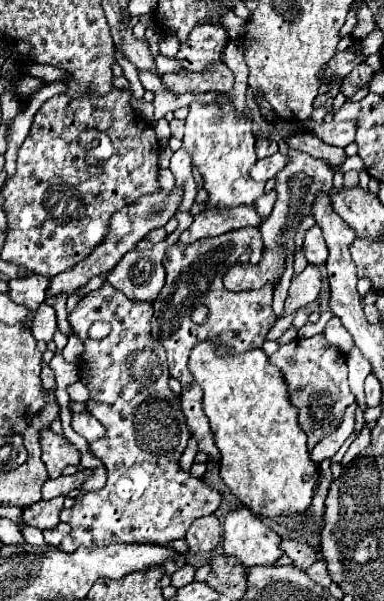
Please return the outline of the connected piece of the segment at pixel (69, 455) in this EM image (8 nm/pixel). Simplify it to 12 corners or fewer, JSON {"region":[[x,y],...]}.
{"region":[[51,430],[39,432],[49,478],[79,466],[81,454]]}

